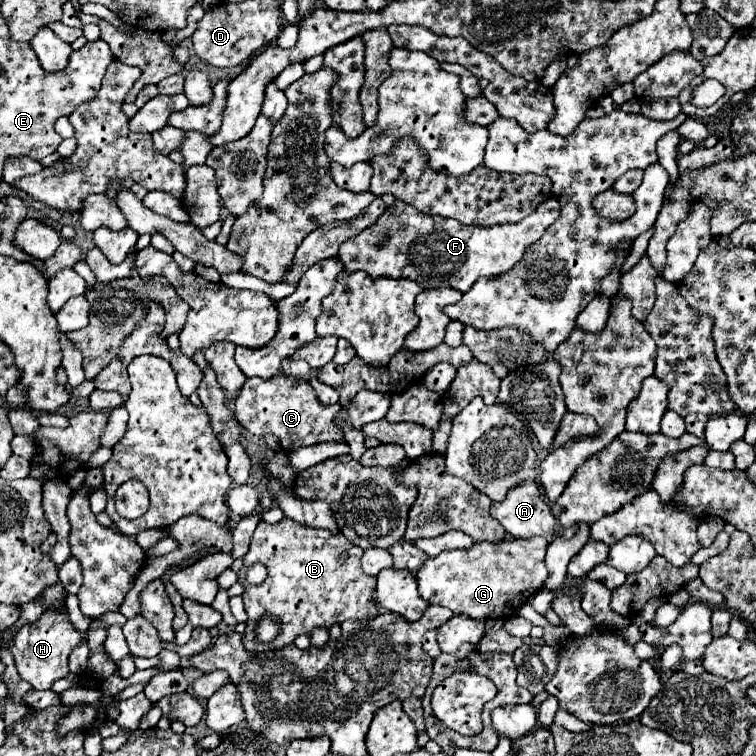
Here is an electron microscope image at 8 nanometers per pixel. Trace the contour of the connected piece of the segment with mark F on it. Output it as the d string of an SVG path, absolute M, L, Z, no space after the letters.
M549 198L521 222L465 226L453 218L421 214L403 200L395 200L371 228L343 242L337 256L347 272L363 270L373 278L409 278L417 280L423 288L451 286L467 292L477 278L499 276L513 268L523 258L527 246L537 242L559 214L557 200Z

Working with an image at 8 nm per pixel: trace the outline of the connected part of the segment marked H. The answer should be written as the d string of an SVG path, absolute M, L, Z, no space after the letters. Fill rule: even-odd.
M45 610L37 622L23 626L17 632L11 652L15 656L15 664L21 673L21 678L29 682L33 690L51 690L53 682L69 674L69 654L79 642L81 642L81 632L73 630L65 612Z

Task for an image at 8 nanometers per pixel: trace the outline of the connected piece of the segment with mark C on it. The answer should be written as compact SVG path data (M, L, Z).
M285 374L273 376L269 380L263 378L247 378L237 400L235 400L235 420L251 434L265 436L275 434L285 452L293 452L303 446L313 446L327 440L341 440L341 428L335 424L335 414L339 412L339 404L325 406L317 404L313 396L313 388L307 380L289 378Z

